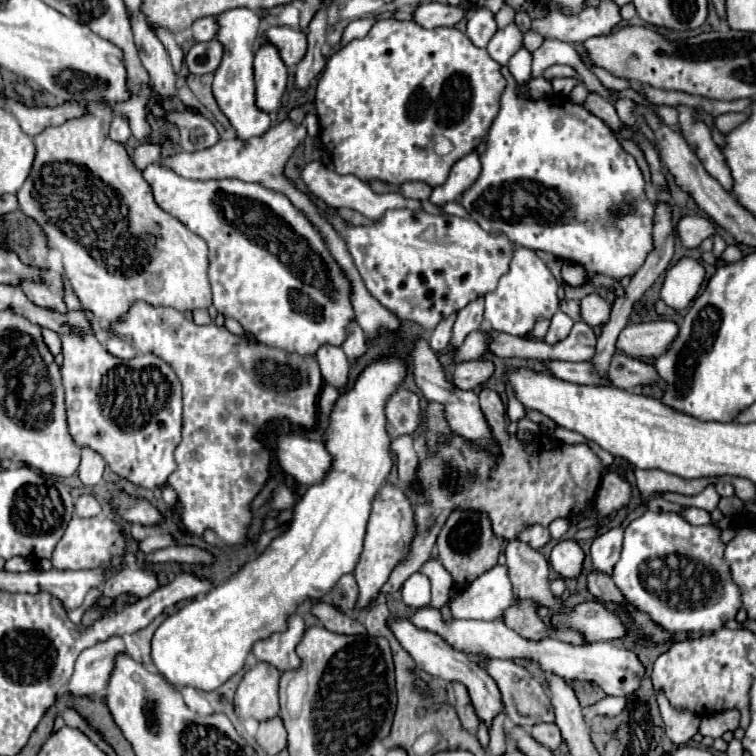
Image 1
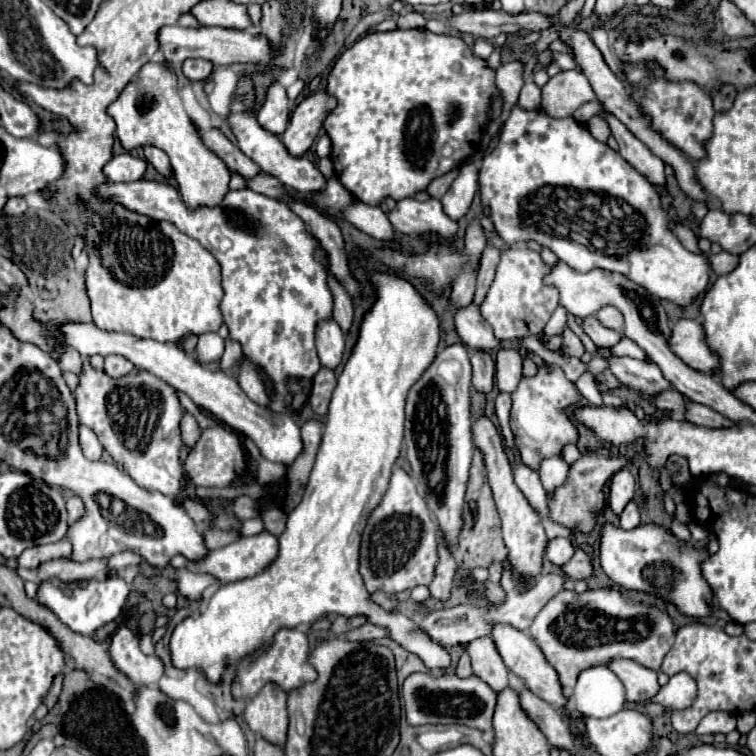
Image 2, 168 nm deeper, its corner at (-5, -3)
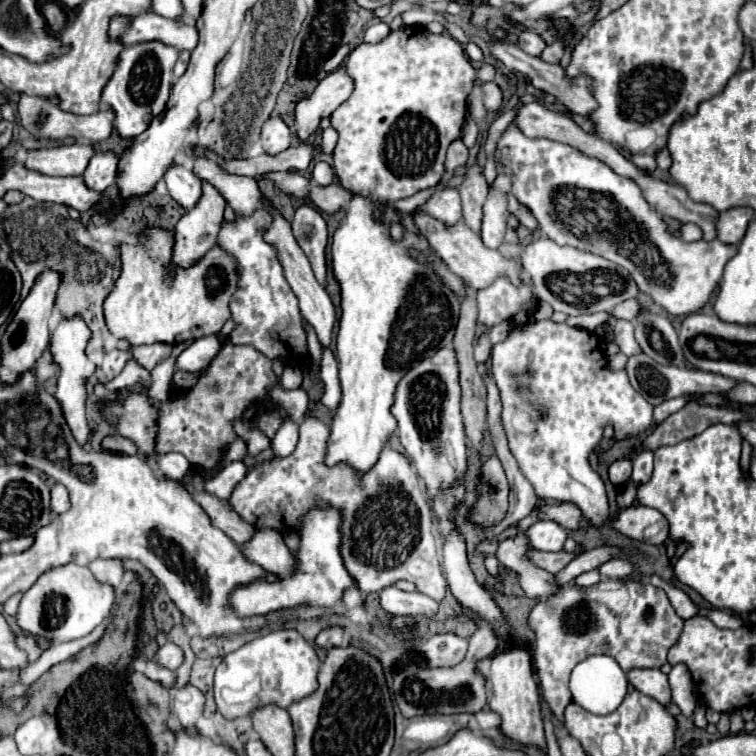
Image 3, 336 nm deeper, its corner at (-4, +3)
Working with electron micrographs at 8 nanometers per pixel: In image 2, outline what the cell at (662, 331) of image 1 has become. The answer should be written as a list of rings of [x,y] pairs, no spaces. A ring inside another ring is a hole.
[[[679,319],[671,327],[671,351],[683,359],[691,369],[697,369],[701,373],[711,373],[719,363],[717,357],[709,351],[705,345],[703,327],[699,321],[693,319]]]

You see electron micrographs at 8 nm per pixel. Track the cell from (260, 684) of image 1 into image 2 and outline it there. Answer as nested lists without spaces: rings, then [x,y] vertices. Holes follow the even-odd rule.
[[[267,683],[245,707],[249,729],[271,743],[283,745],[287,737],[287,693],[275,683]]]

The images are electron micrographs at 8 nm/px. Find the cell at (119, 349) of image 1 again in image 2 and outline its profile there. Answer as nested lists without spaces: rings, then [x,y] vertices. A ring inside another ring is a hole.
[[[107,355],[105,357],[105,371],[111,377],[123,377],[127,373],[131,373],[133,363],[129,359],[123,359],[121,355]]]

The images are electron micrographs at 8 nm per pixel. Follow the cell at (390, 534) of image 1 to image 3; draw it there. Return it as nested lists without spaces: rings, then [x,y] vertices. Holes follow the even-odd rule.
[[[306,417],[300,423],[300,439],[292,455],[272,457],[252,465],[246,477],[234,487],[228,499],[230,505],[234,505],[234,511],[242,517],[242,521],[254,525],[256,529],[276,529],[278,533],[288,533],[288,529],[298,529],[300,517],[306,515],[310,509],[334,507],[342,513],[342,545],[340,545],[342,561],[360,591],[364,593],[382,591],[384,587],[394,585],[400,579],[406,579],[414,583],[418,591],[440,603],[446,595],[446,579],[442,577],[440,571],[432,513],[426,503],[420,477],[416,475],[410,461],[402,453],[386,445],[382,447],[382,453],[374,467],[368,469],[364,475],[358,475],[354,469],[350,469],[350,465],[328,467],[324,463],[328,437],[330,437],[328,425],[324,425],[316,417]]]

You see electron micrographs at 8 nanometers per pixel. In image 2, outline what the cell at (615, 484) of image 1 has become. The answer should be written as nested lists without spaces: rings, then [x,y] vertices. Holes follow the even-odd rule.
[[[621,469],[611,479],[609,507],[615,515],[621,515],[631,499],[635,499],[635,477],[627,469]]]

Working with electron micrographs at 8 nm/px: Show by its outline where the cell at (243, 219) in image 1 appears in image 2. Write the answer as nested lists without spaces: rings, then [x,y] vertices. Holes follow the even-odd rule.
[[[139,179],[133,183],[105,183],[97,189],[103,199],[113,199],[131,211],[147,215],[155,221],[171,221],[179,231],[197,239],[221,265],[221,285],[225,297],[221,301],[221,313],[229,327],[229,337],[239,341],[243,355],[251,357],[253,363],[261,365],[265,373],[275,383],[277,395],[283,397],[283,387],[287,377],[307,377],[321,369],[317,349],[315,349],[315,327],[323,319],[333,319],[333,295],[327,287],[327,269],[319,259],[315,259],[315,237],[307,231],[305,223],[287,207],[287,203],[265,197],[251,189],[229,191],[223,201],[215,207],[187,207],[179,189],[163,183]],[[223,239],[231,243],[227,251],[219,251]]]

